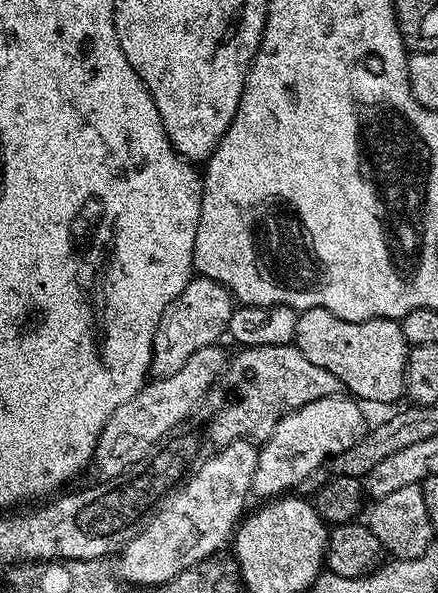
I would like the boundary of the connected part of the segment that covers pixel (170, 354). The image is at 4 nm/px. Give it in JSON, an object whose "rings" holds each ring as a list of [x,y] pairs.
{"rings":[[[191,278],[184,293],[180,293],[180,297],[176,297],[176,301],[172,301],[168,309],[164,309],[164,317],[160,317],[150,358],[150,375],[154,379],[168,377],[176,373],[176,369],[180,369],[180,365],[184,365],[184,361],[188,361],[192,353],[217,344],[218,338],[230,326],[235,306],[234,296],[222,283],[217,283],[215,279]]]}

